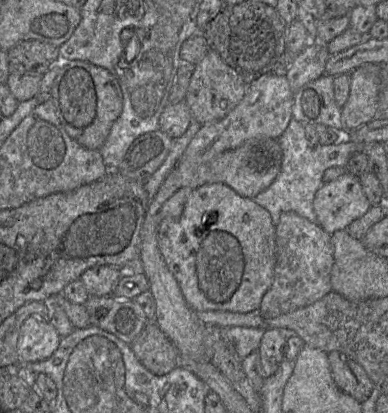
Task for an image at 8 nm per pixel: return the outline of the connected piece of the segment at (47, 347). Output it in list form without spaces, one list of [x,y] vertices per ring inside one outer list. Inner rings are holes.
[[[28,317],[22,323],[19,331],[19,360],[44,361],[55,352],[60,340],[61,336],[49,321],[38,317]]]

